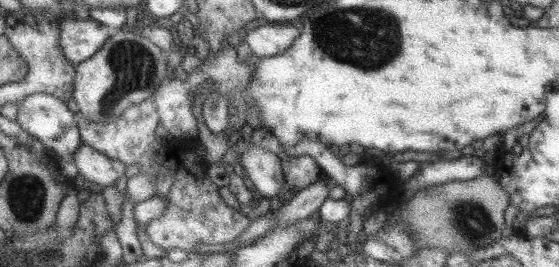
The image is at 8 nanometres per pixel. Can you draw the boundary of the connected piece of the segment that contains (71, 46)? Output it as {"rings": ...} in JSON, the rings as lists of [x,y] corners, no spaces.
{"rings":[[[95,19],[61,20],[60,23],[62,50],[66,59],[74,65],[89,60],[114,31]]]}

